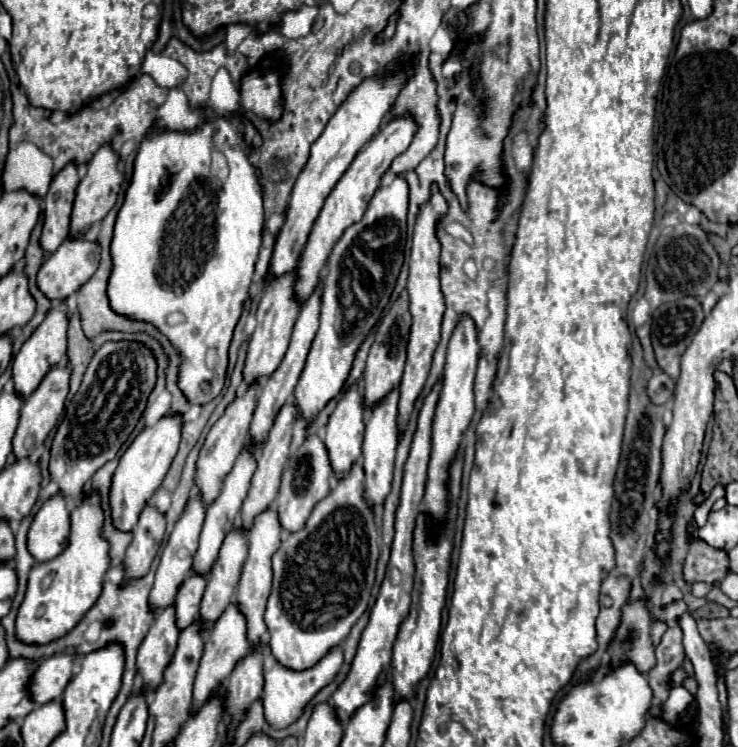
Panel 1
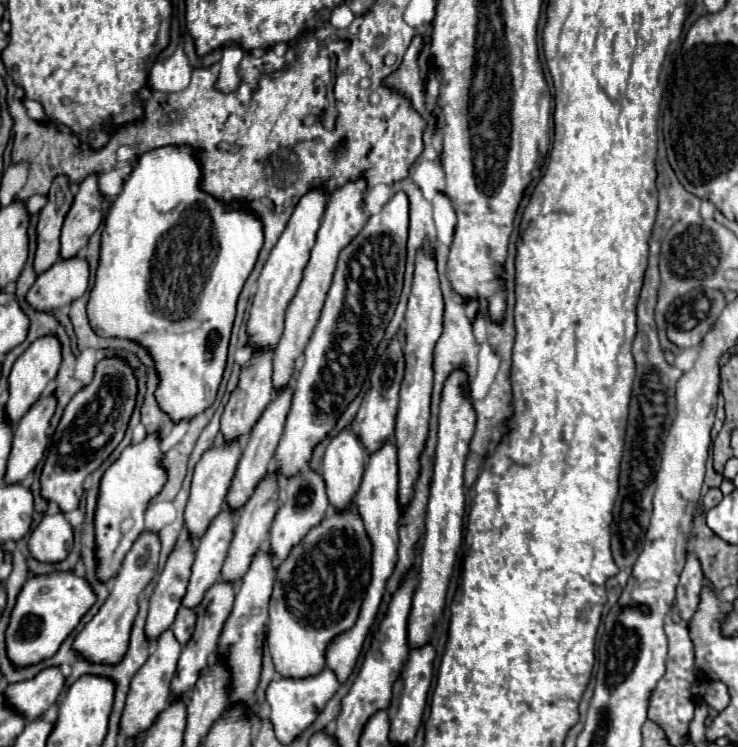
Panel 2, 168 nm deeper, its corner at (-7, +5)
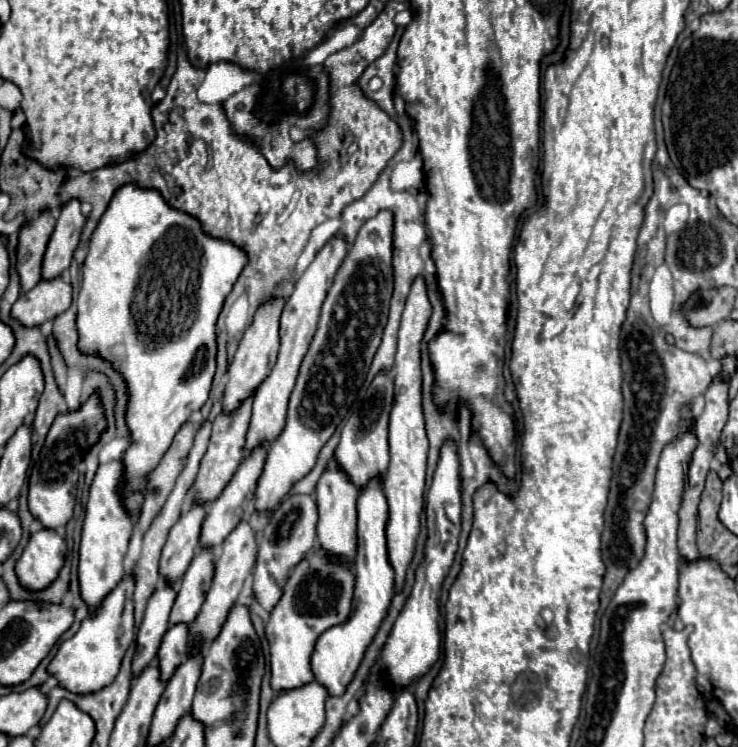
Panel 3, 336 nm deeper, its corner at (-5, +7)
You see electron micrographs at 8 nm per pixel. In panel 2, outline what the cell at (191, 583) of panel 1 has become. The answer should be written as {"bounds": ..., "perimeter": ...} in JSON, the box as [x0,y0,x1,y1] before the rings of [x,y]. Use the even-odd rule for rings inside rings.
{"bounds":[171,607,195,645],"perimeter":[[[181,607],[177,611],[177,617],[171,625],[171,631],[175,635],[175,639],[181,643],[181,645],[187,645],[187,641],[191,639],[193,635],[193,629],[195,629],[195,611],[189,611],[185,607]]]}

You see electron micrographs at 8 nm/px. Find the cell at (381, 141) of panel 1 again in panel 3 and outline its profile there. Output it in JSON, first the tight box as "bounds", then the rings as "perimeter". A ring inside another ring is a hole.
{"bounds":[245,237,347,451],"perimeter":[[[331,237],[317,251],[313,263],[307,267],[307,271],[295,283],[295,289],[293,289],[291,297],[287,299],[283,315],[281,315],[281,349],[279,349],[277,363],[271,369],[269,377],[257,387],[257,393],[255,393],[253,417],[251,417],[251,425],[247,431],[247,443],[245,443],[247,451],[257,445],[269,445],[283,431],[285,415],[287,415],[287,401],[289,401],[289,395],[295,387],[299,365],[301,365],[301,361],[309,349],[309,343],[315,335],[323,299],[325,299],[325,295],[333,283],[333,277],[335,277],[339,265],[343,263],[345,255],[347,255],[347,241],[343,237]]]}

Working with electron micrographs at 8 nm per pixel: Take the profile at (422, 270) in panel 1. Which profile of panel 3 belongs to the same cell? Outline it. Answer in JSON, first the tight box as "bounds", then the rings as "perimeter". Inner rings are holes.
{"bounds":[383,277,433,591],"perimeter":[[[415,277],[399,329],[399,345],[393,365],[395,379],[395,403],[389,417],[389,451],[391,463],[383,479],[387,503],[389,503],[389,521],[387,521],[387,549],[389,561],[395,569],[395,591],[401,591],[405,581],[407,565],[415,551],[415,539],[419,535],[419,517],[423,511],[423,489],[425,489],[425,467],[427,467],[427,433],[421,405],[421,341],[429,325],[433,307],[427,297],[427,287],[423,277]]]}

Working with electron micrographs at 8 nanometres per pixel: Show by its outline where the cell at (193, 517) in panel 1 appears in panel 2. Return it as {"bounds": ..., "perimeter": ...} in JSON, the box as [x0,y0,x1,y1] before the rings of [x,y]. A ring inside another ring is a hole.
{"bounds":[145,539,195,641],"perimeter":[[[191,539],[181,541],[169,555],[161,579],[149,599],[149,615],[145,625],[145,635],[149,641],[157,639],[163,631],[167,631],[173,625],[189,583],[193,559],[195,545]]]}

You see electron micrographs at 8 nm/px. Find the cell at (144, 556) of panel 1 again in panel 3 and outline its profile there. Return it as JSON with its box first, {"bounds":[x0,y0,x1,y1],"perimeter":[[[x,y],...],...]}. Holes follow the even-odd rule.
{"bounds":[49,575,135,693],"perimeter":[[[125,575],[117,587],[101,601],[101,605],[81,623],[79,631],[61,643],[57,655],[49,663],[49,673],[59,679],[61,687],[73,693],[89,693],[109,685],[117,677],[121,659],[133,641],[133,591],[135,577]]]}

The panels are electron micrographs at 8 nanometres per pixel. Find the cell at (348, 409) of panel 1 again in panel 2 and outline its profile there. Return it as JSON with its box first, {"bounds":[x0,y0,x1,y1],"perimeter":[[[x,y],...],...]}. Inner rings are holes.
{"bounds":[321,429,365,511],"perimeter":[[[345,429],[331,439],[323,457],[321,475],[327,487],[329,503],[335,511],[345,511],[351,507],[353,497],[361,485],[363,467],[365,449],[351,429]]]}

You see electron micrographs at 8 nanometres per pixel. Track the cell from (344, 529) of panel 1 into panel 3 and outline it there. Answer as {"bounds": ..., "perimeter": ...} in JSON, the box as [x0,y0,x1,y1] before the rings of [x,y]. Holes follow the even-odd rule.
{"bounds":[265,545,355,691],"perimeter":[[[321,545],[287,577],[283,595],[265,623],[265,635],[271,647],[271,687],[275,691],[295,689],[313,681],[311,653],[317,637],[333,625],[341,625],[351,615],[351,599],[355,589],[353,563],[331,557]]]}

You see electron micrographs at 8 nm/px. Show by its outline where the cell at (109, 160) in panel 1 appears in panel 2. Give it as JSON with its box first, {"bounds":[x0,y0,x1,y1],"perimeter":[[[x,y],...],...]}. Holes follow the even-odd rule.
{"bounds":[61,175,101,259],"perimeter":[[[97,175],[87,177],[73,199],[73,205],[65,217],[61,229],[61,259],[71,259],[87,245],[89,237],[101,223],[101,193],[97,187]]]}

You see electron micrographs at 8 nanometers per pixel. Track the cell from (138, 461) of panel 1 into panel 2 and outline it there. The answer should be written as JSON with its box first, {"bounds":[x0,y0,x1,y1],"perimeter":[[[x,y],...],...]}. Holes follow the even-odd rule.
{"bounds":[95,433,165,583],"perimeter":[[[153,433],[147,435],[141,443],[125,447],[119,459],[101,477],[95,507],[95,577],[101,583],[109,583],[117,577],[125,555],[129,553],[135,539],[143,533],[143,513],[147,503],[165,485],[165,469],[161,467],[159,457],[159,437]]]}

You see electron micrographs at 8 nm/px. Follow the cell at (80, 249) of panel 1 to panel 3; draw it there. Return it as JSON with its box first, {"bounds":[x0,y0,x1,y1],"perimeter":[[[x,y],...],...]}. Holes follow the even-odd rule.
{"bounds":[11,277,73,327],"perimeter":[[[63,277],[43,279],[31,291],[21,293],[11,309],[11,315],[19,319],[27,327],[35,327],[45,323],[47,319],[55,319],[65,309],[69,309],[73,301],[73,285]]]}

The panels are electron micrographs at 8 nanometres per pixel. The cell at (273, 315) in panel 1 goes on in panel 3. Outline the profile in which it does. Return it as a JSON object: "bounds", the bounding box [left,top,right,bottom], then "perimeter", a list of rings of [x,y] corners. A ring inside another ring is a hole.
{"bounds":[195,395,253,503],"perimeter":[[[253,395],[243,399],[241,405],[233,413],[219,413],[219,417],[215,417],[211,443],[209,443],[209,449],[207,449],[203,461],[201,461],[199,475],[195,479],[195,489],[197,489],[195,497],[201,503],[207,503],[207,501],[215,499],[223,491],[227,481],[233,477],[239,463],[243,461],[245,437],[247,437],[247,429],[249,429],[249,421],[251,421],[251,405],[253,405]]]}

